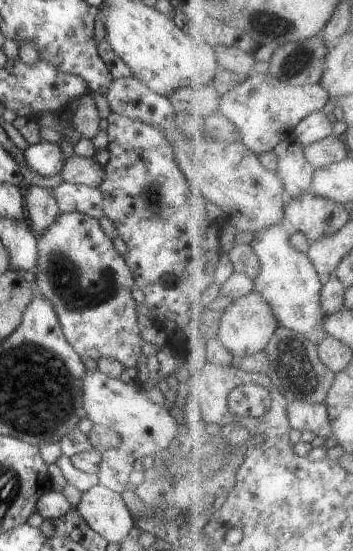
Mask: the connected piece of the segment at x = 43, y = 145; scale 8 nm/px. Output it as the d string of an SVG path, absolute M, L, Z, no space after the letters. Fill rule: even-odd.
M40 141L24 150L24 161L30 171L37 176L50 177L59 175L64 165L64 157L60 146Z

